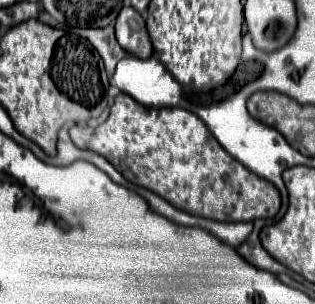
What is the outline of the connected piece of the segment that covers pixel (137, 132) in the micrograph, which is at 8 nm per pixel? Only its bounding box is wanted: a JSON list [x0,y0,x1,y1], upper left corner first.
[72,93,280,221]

